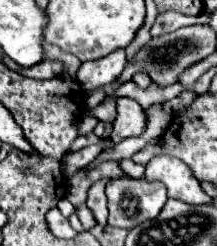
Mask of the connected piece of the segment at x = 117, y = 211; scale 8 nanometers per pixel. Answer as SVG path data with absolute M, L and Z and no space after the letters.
M128 176L110 180L106 186L110 226L134 228L136 224L156 218L166 204L166 188L162 182L134 180Z

